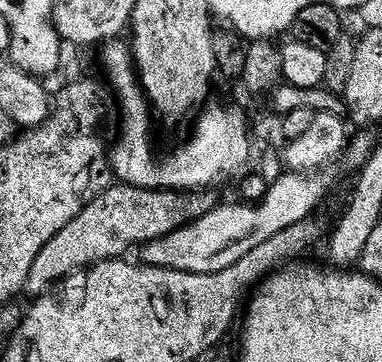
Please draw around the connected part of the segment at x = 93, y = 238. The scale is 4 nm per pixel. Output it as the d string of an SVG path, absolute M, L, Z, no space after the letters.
M124 184L110 185L98 198L91 200L59 236L55 236L47 242L43 252L35 258L35 264L31 266L31 276L27 280L25 290L33 293L33 296L45 296L50 293L49 290L56 284L60 278L65 278L68 274L73 274L76 270L80 272L88 271L99 262L110 262L112 258L121 258L121 242L126 242L129 246L140 248L146 242L153 242L157 238L167 236L171 232L178 230L180 226L186 226L188 222L195 221L199 216L207 216L215 205L215 199L209 192L193 192L188 196L179 196L175 190L144 190L138 186L127 186Z

